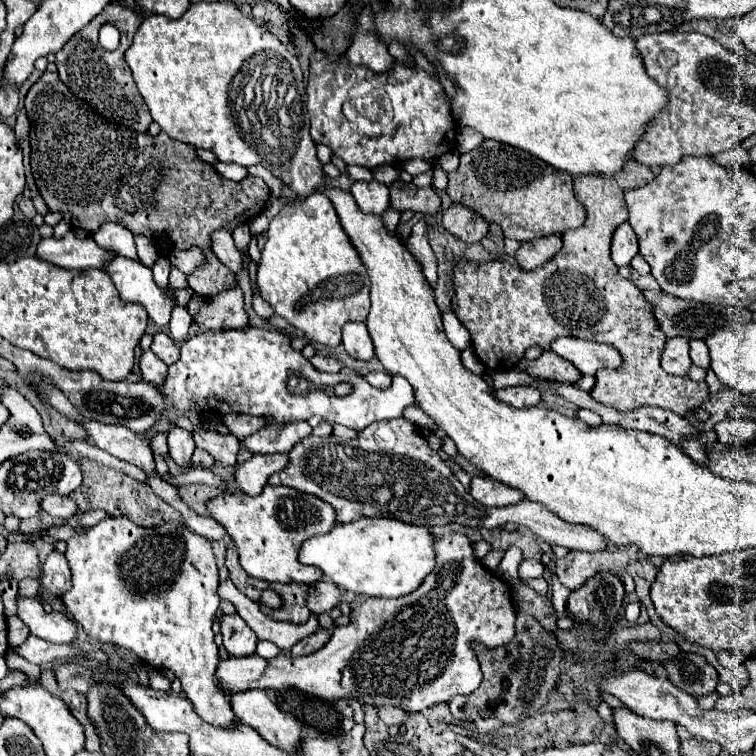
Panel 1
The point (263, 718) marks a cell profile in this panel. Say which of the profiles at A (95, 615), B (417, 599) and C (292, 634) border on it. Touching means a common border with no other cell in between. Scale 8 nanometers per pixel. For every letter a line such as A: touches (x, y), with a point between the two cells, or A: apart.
A: touches (231, 708)
B: touches (247, 689)
C: apart

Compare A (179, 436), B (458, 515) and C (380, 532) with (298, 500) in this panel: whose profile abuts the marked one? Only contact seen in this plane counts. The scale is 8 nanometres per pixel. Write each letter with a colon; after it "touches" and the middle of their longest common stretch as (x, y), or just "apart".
A: apart
B: touches (308, 493)
C: touches (303, 543)

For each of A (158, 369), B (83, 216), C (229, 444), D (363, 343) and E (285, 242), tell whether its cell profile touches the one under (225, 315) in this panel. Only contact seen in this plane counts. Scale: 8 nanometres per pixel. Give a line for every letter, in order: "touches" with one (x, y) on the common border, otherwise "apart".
A: apart
B: touches (221, 291)
C: apart
D: apart
E: apart

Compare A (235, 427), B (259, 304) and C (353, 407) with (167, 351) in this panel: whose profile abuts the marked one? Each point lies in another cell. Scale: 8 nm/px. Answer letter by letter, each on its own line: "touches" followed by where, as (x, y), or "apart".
A: apart
B: apart
C: touches (179, 356)

